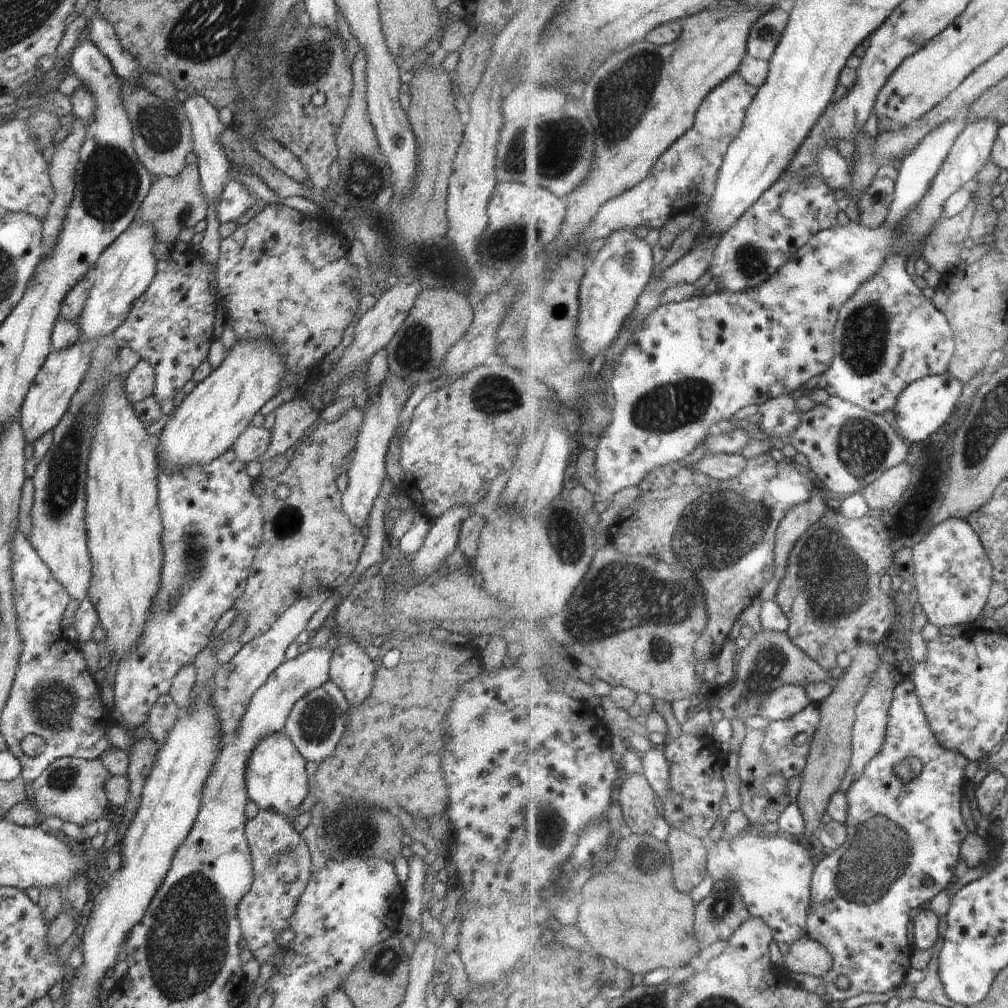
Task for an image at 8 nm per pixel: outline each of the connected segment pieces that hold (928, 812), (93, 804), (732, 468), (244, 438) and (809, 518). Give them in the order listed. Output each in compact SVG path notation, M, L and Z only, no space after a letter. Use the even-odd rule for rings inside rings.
M908 678L895 692L895 702L891 706L891 718L889 722L889 729L886 742L883 750L871 760L867 766L865 775L856 783L850 791L847 792L850 800L851 808L849 810L849 819L847 822L849 828L849 839L846 845L833 852L827 852L825 858L815 867L815 878L813 879L813 902L811 904L811 912L808 921L808 932L811 939L821 942L831 953L835 960L834 968L827 974L827 995L826 1000L833 1006L844 1000L850 1000L852 996L858 996L863 992L878 992L878 994L886 994L900 988L912 968L912 958L914 958L914 946L910 944L910 922L913 921L910 912L918 910L925 902L931 902L943 890L946 890L950 884L955 882L955 876L959 870L959 864L962 862L962 849L967 836L968 826L966 820L962 816L962 800L964 800L966 788L969 780L966 778L966 766L970 764L970 759L966 758L962 753L954 752L944 748L944 745L939 741L937 736L934 736L928 717L924 712L923 701L920 698L917 686L912 678ZM910 756L917 756L923 761L922 772L910 782L902 780L898 776L898 766L910 758ZM928 880L934 880L934 884L926 884ZM842 974L849 977L851 986L849 990L840 990L838 988L838 978Z
M66 757L58 759L48 765L44 772L40 773L33 781L31 781L31 792L36 810L40 817L58 817L63 822L73 822L78 826L84 826L100 820L108 799L104 794L105 780L111 774L106 770L100 759L75 759Z
M719 454L708 455L695 465L688 465L712 478L729 481L744 472L748 461L743 455Z
M248 425L248 428L238 436L232 445L237 459L244 464L251 460L258 460L270 446L272 433L265 427Z
M818 491L809 501L796 505L784 518L777 535L777 569L775 577L763 590L762 602L774 599L784 580L791 552L810 527L827 515L827 493Z

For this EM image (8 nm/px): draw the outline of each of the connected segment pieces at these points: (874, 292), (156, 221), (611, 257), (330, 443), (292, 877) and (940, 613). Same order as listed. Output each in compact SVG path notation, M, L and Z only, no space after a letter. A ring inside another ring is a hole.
M903 254L891 257L883 271L866 283L841 311L835 328L835 360L825 374L828 380L826 388L832 395L881 415L895 410L903 392L912 383L930 375L948 374L957 351L951 320L936 306L931 292L924 291L914 282L908 256Z
M192 152L187 156L186 166L178 176L158 177L158 180L151 184L135 222L151 224L158 242L171 246L184 228L192 228L198 222L206 220L206 210L208 205L201 191L197 156Z
M626 229L612 234L608 244L594 255L587 268L587 276L581 288L581 308L579 324L579 343L588 359L593 359L604 350L610 350L626 327L626 322L638 310L640 297L647 290L654 277L654 252L645 239L640 238L635 230Z
M353 406L336 422L320 422L316 430L300 444L282 474L273 479L256 479L265 486L265 492L259 498L263 533L244 592L233 604L234 609L246 615L246 627L237 641L241 645L269 630L278 617L312 587L328 587L333 591L354 572L364 548L365 536L345 515L337 476L345 474L351 465L362 421L362 410ZM280 484L286 484L290 489L286 500L274 494Z
M259 809L258 814L252 820L246 821L245 837L251 854L254 880L250 890L238 903L239 925L243 938L246 938L247 949L250 950L252 956L258 960L259 964L270 962L270 964L276 966L283 961L284 948L284 946L278 945L276 938L280 936L280 932L286 930L286 928L291 928L289 919L294 916L300 895L304 892L305 886L312 875L310 852L302 835L299 835L291 825L290 817L269 810Z
M951 518L936 525L914 548L915 578L919 602L938 627L976 622L985 611L995 584L995 565L980 533L968 519Z

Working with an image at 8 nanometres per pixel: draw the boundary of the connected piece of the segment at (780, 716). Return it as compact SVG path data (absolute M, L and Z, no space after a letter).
M782 685L772 692L768 701L765 701L761 714L770 721L788 720L806 710L811 704L813 703L806 687Z

